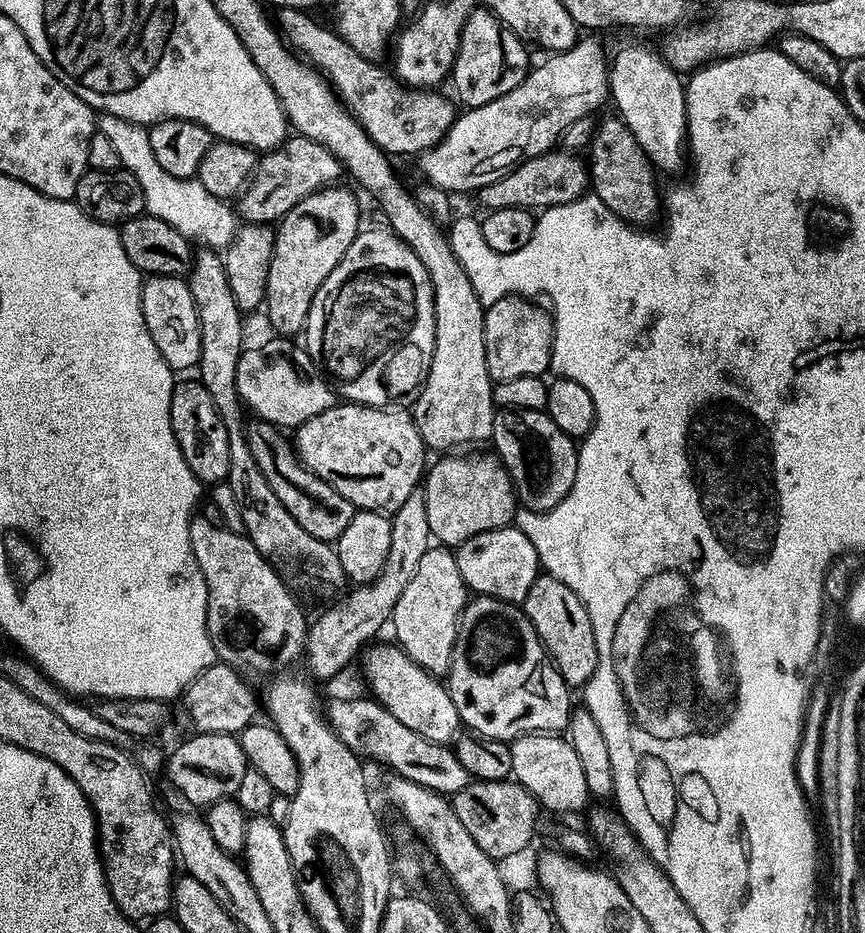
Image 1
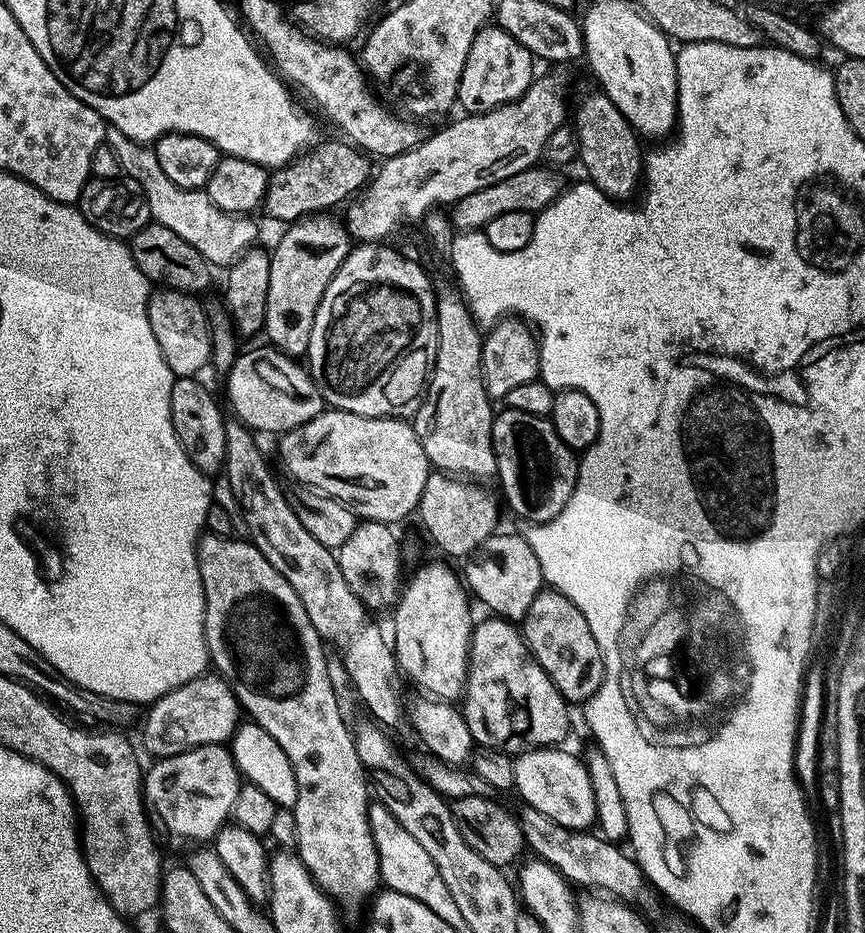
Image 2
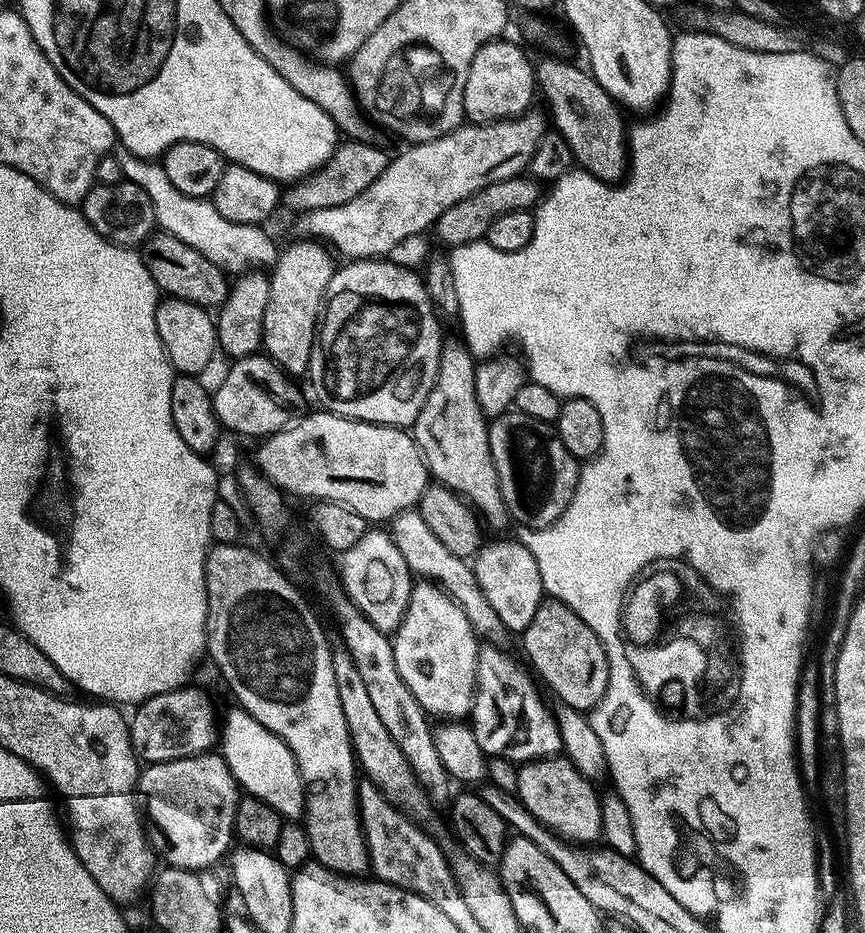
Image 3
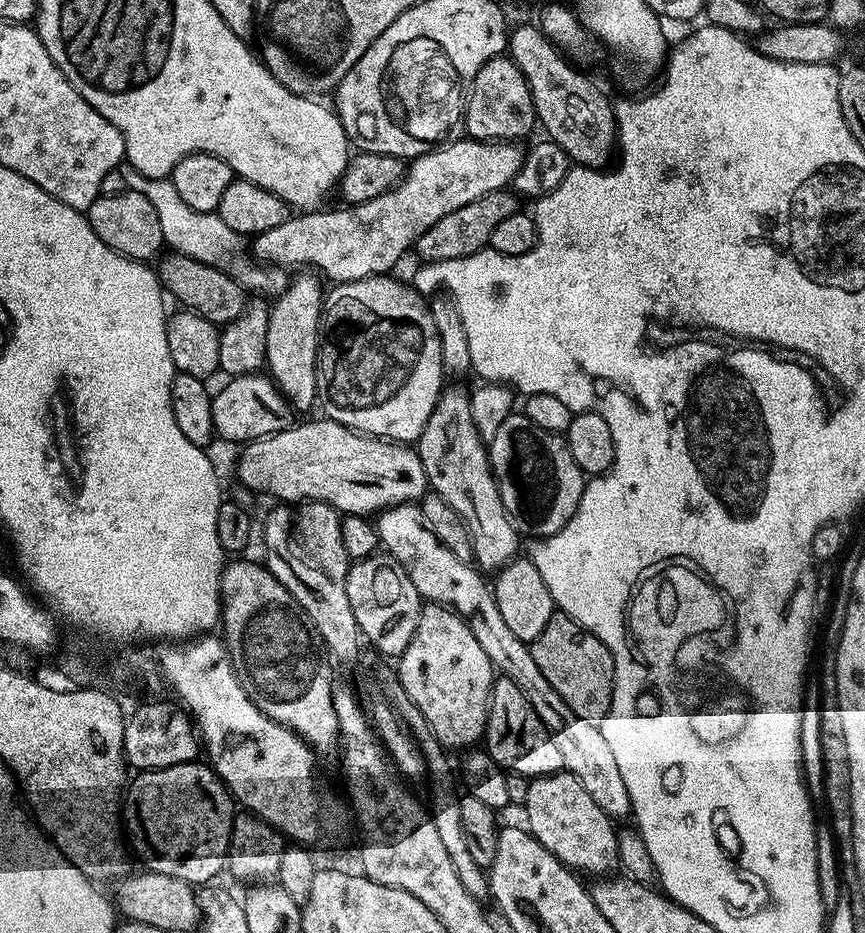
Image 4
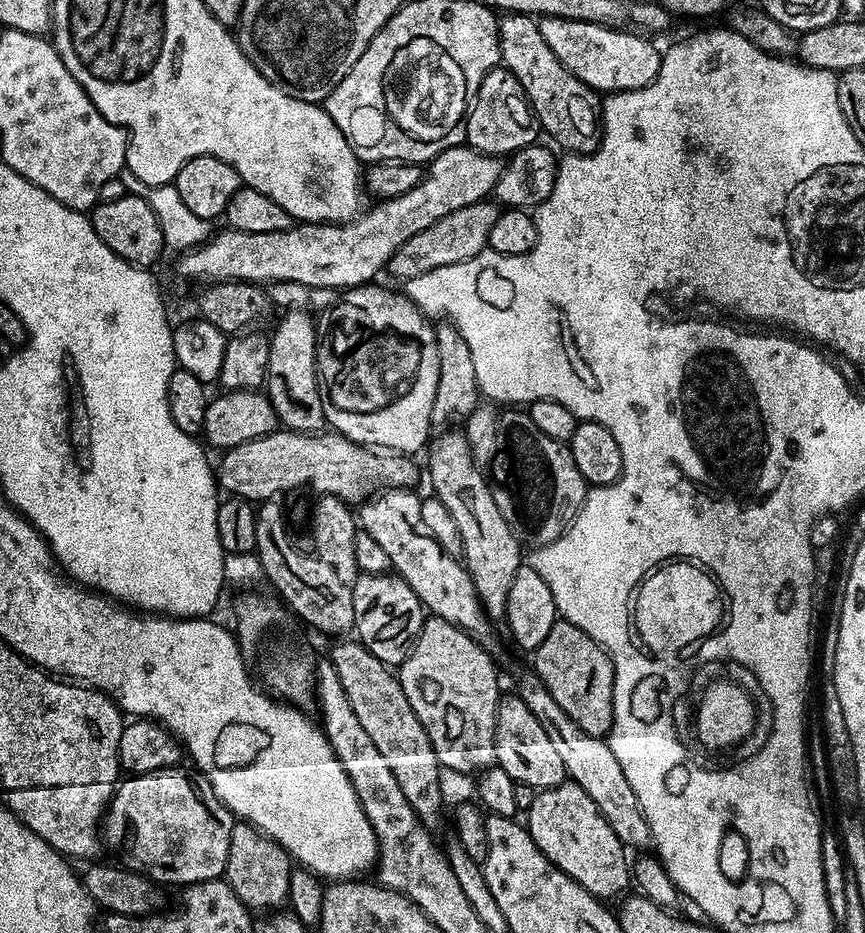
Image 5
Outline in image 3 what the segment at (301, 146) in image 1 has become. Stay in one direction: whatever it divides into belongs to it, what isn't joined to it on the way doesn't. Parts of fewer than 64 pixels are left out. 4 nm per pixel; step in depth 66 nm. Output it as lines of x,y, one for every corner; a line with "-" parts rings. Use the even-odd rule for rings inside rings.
348,140
344,143
337,147
335,154
319,172
303,182
293,183
289,187
292,189
283,193
282,204
285,209
293,208
296,214
303,214
319,208
344,205
368,189
381,176
382,170
388,165
389,153
386,154
382,149
370,146
371,143
365,141

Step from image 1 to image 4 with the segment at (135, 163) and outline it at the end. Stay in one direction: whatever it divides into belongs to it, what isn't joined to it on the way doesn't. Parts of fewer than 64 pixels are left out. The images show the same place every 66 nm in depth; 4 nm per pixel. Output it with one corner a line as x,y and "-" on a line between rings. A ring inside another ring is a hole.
125,167
123,173
129,189
142,194
142,198
147,198
150,201
150,206
154,206
154,211
158,213
158,222
162,226
165,245
173,244
171,247
182,253
183,256
223,268
248,292
254,290
256,292
253,293
261,294
270,300
275,300
286,292
290,279
289,271
279,265
262,265
251,260
247,255
245,255
246,257
240,256
242,237
234,230
230,230
230,226
226,226
226,222
222,222
219,214
190,210
190,206
186,206
186,202
182,202
178,190
174,190
171,179
151,180
130,167

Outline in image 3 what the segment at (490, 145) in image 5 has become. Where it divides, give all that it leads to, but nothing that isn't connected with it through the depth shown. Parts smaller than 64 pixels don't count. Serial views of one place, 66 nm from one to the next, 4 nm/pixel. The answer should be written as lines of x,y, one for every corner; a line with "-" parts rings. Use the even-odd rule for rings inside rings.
497,38
490,41
478,54
474,62
470,62
470,70
464,87
464,115
473,124
491,124
494,120
507,120
524,115
533,107
532,95
536,96
538,85
533,61
516,44
511,44
508,38

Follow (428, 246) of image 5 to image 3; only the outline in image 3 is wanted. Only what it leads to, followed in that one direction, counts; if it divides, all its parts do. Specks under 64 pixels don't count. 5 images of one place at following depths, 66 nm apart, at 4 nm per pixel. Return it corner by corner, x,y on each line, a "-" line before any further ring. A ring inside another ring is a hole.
531,175
511,176
502,182
494,182
482,190
478,190
470,198
462,198
450,206
436,219
434,233
449,249
469,244
472,240
482,240
488,235
488,227
502,214
511,212
527,212
535,209
542,199
542,188

